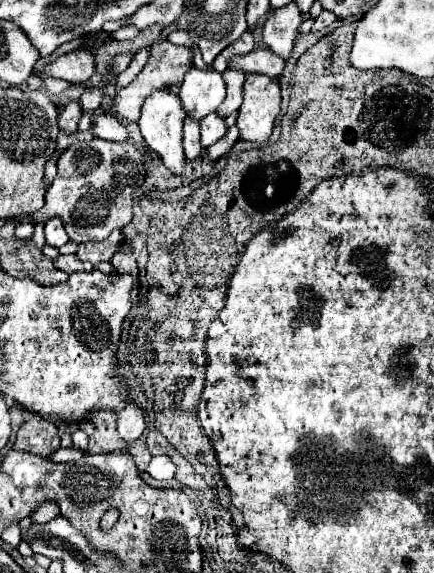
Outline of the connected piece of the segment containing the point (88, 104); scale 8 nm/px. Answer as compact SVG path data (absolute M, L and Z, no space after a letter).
M103 87L87 89L87 91L81 95L81 99L79 99L81 111L83 111L83 113L93 113L93 111L101 105L101 97L103 97Z

